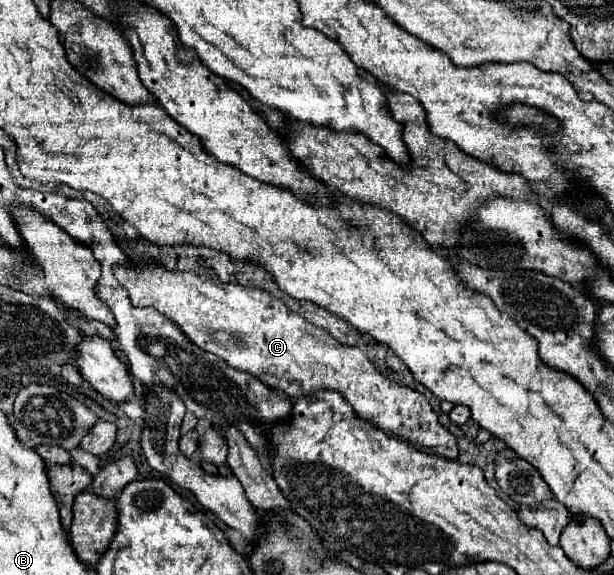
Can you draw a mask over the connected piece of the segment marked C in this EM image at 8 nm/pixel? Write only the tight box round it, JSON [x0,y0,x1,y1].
[124,265,458,459]

